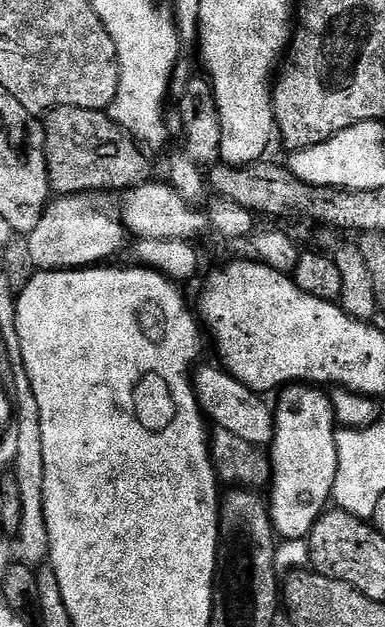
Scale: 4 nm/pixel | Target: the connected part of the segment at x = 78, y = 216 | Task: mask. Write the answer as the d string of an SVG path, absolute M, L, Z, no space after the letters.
M94 194L80 196L58 196L46 206L36 230L25 237L26 252L43 272L59 272L69 268L92 268L110 262L128 241L126 225L101 204Z

